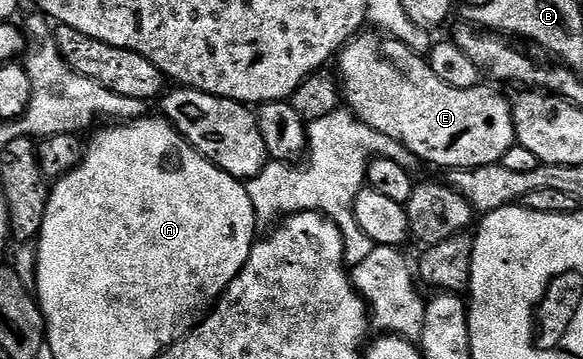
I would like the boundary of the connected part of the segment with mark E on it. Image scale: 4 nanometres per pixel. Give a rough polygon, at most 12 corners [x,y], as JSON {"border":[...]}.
{"border":[[377,31],[336,57],[349,111],[423,165],[515,147],[511,101]]}

